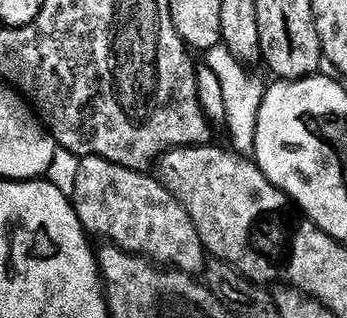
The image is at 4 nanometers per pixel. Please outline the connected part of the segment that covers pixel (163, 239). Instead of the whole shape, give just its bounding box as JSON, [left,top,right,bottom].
[71,155,207,273]

